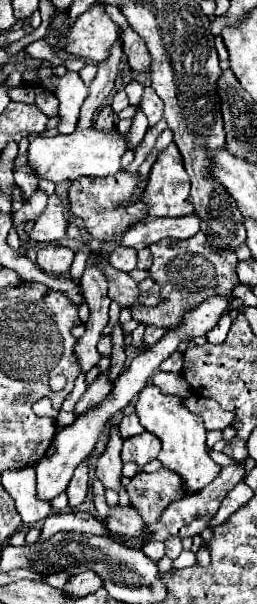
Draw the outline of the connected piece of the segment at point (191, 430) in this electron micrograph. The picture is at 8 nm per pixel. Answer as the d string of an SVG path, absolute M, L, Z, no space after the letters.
M146 385L136 403L136 415L140 417L140 423L146 427L146 431L154 433L162 441L158 461L164 469L170 469L184 479L186 495L200 491L204 485L212 483L218 477L220 465L216 465L208 455L206 427L200 423L200 417L188 413L188 409L182 407L182 399L160 393L156 385Z

